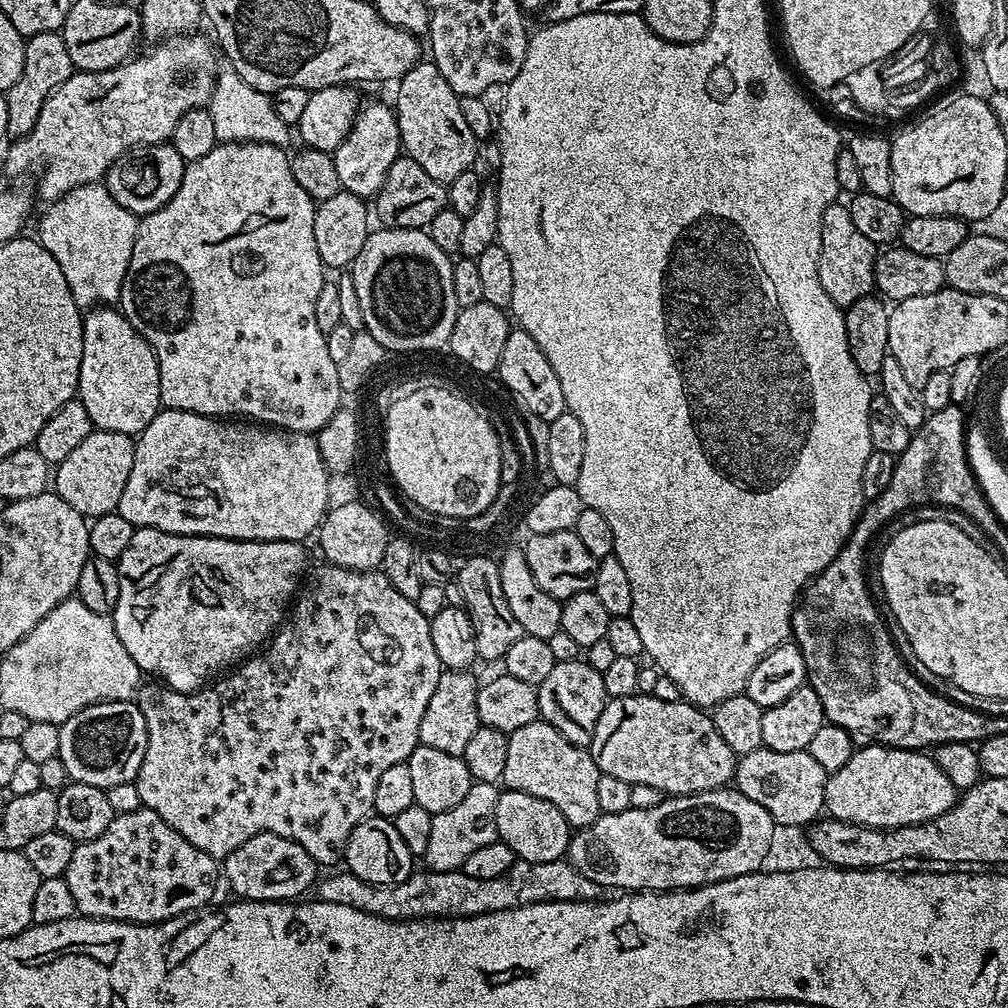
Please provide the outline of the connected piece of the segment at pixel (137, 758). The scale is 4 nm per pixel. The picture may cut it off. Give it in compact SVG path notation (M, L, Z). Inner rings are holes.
M104 700L101 704L91 704L82 710L78 710L70 717L65 724L60 725L60 761L66 766L69 777L75 783L89 784L90 786L98 786L99 788L108 789L110 786L122 786L122 782L133 782L136 779L138 770L142 766L142 758L146 758L146 742L148 735L146 734L146 718L142 718L142 710L132 700Z

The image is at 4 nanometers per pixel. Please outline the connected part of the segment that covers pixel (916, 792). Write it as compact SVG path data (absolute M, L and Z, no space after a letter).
M865 744L852 753L842 770L831 773L824 787L824 812L831 819L867 828L901 828L936 820L957 802L958 789L931 755L910 748L889 748L887 744Z

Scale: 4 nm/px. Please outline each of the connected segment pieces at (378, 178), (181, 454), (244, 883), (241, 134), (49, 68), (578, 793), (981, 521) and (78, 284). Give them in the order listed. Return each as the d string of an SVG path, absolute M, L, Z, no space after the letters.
M365 103L356 113L352 129L332 153L334 166L338 166L341 189L355 196L376 197L382 190L382 182L386 182L390 166L394 166L401 154L402 145L395 111L389 105L387 108L384 104Z
M164 408L139 433L134 450L134 466L130 466L130 478L126 478L126 490L118 498L116 511L126 518L126 522L138 528L157 528L179 536L221 536L223 540L295 540L307 541L307 536L317 531L324 521L330 501L328 501L328 479L330 473L320 453L316 436L306 432L286 432L271 426L261 426L256 422L225 422L214 416L203 416L193 412L183 412L177 408Z
M269 832L246 838L246 842L238 846L238 850L222 860L223 879L228 879L229 886L236 891L235 895L242 900L295 901L305 895L303 892L308 887L309 891L317 883L316 871L316 860L302 846L298 846L298 842Z
M225 70L216 77L216 89L207 105L210 118L214 118L214 134L217 141L226 144L278 144L287 145L290 125L278 118L269 93L254 90L238 73Z
M43 32L25 39L22 74L6 93L6 126L9 137L19 138L34 130L46 98L54 90L58 90L62 82L69 80L73 71L70 53L66 50L66 42L60 32Z
M541 719L522 726L522 730L509 732L508 741L506 770L502 770L505 789L546 798L550 806L562 810L566 822L576 830L589 828L602 815L598 806L598 778L602 773L587 747L571 744L554 726Z
M950 403L942 410L931 413L925 419L924 425L915 429L908 448L896 457L896 469L894 478L890 478L890 486L886 486L886 490L882 490L876 500L865 503L852 528L852 535L844 541L840 553L817 576L813 576L805 587L792 613L792 627L795 639L800 642L807 638L808 628L817 627L819 646L810 652L813 661L825 660L833 665L837 663L836 651L828 648L828 626L832 623L842 626L846 622L850 615L848 604L857 604L857 608L854 608L855 615L871 618L875 614L876 608L868 597L868 584L864 581L864 555L868 552L868 543L875 541L880 529L898 513L914 508L917 504L939 504L942 508L952 508L973 520L977 529L981 533L984 531L990 539L1003 538L1006 527L988 504L968 464L964 411L961 405Z
M100 182L80 184L62 198L51 201L47 207L40 220L38 239L40 245L54 258L54 262L62 266L62 274L66 274L66 286L70 286L74 302L82 310L115 305L120 299L120 287L130 266L130 254L134 254L138 217L130 210L118 206L107 187Z

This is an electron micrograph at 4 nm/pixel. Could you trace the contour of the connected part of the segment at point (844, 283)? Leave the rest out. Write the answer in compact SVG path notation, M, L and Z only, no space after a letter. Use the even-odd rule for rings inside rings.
M847 203L830 204L826 214L822 214L822 246L818 262L818 278L822 282L822 290L830 294L830 298L839 306L846 309L864 296L873 295L874 265L878 255L878 245L870 242L854 227L850 218Z

